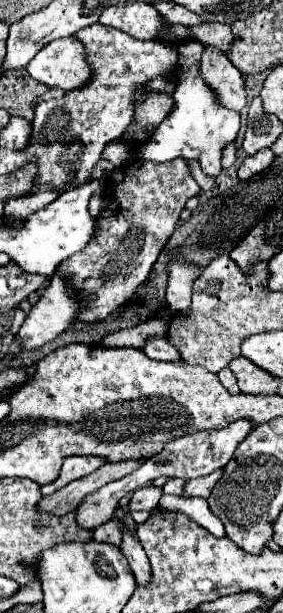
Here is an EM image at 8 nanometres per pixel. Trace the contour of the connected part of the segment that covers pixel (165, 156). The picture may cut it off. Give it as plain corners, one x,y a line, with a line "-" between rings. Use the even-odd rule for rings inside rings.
188,41
178,47
178,71
176,71
176,91
174,91
174,107
168,115
168,121
156,129
152,135
152,141
140,149
144,161
152,163
168,163
176,157
182,159
198,159
202,165
202,171
206,175
216,177
220,167
220,151
224,145
236,139
240,129
240,113
226,109
218,103
216,93
208,87
208,83
202,79
200,61
202,61
202,49
198,41

